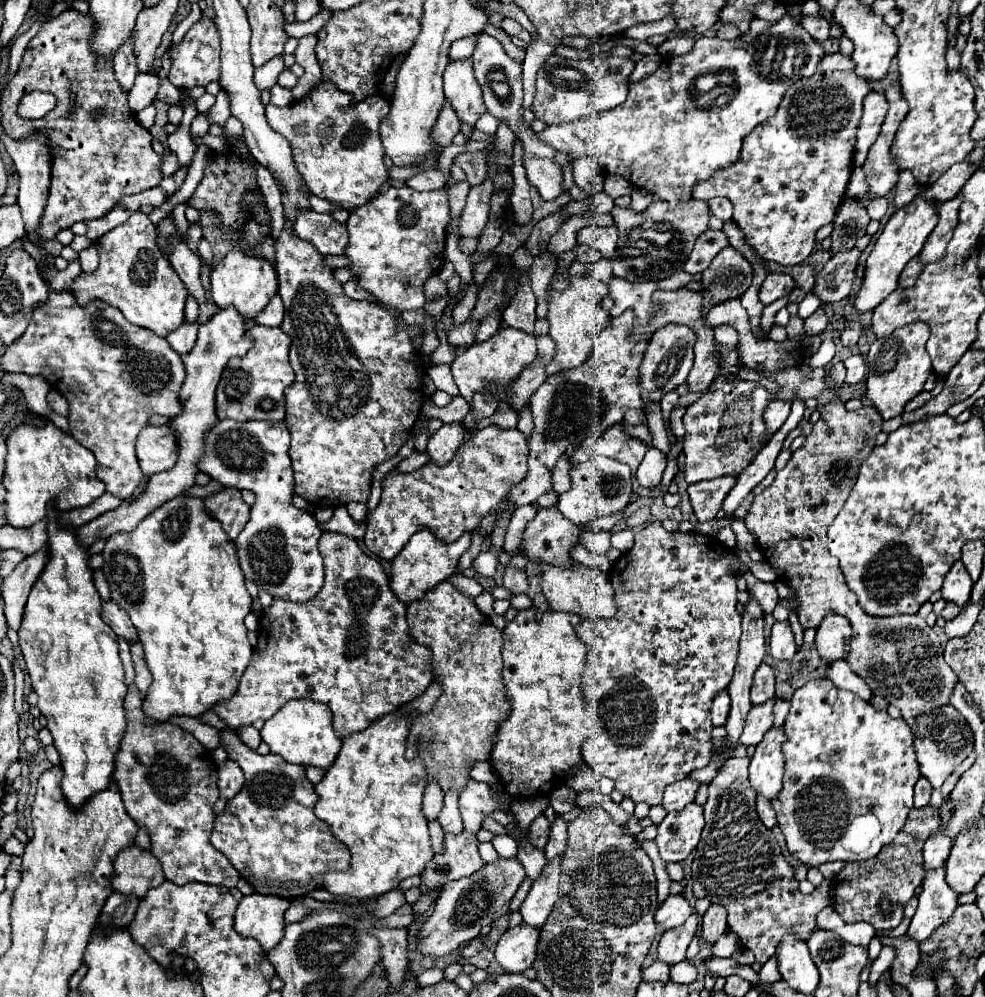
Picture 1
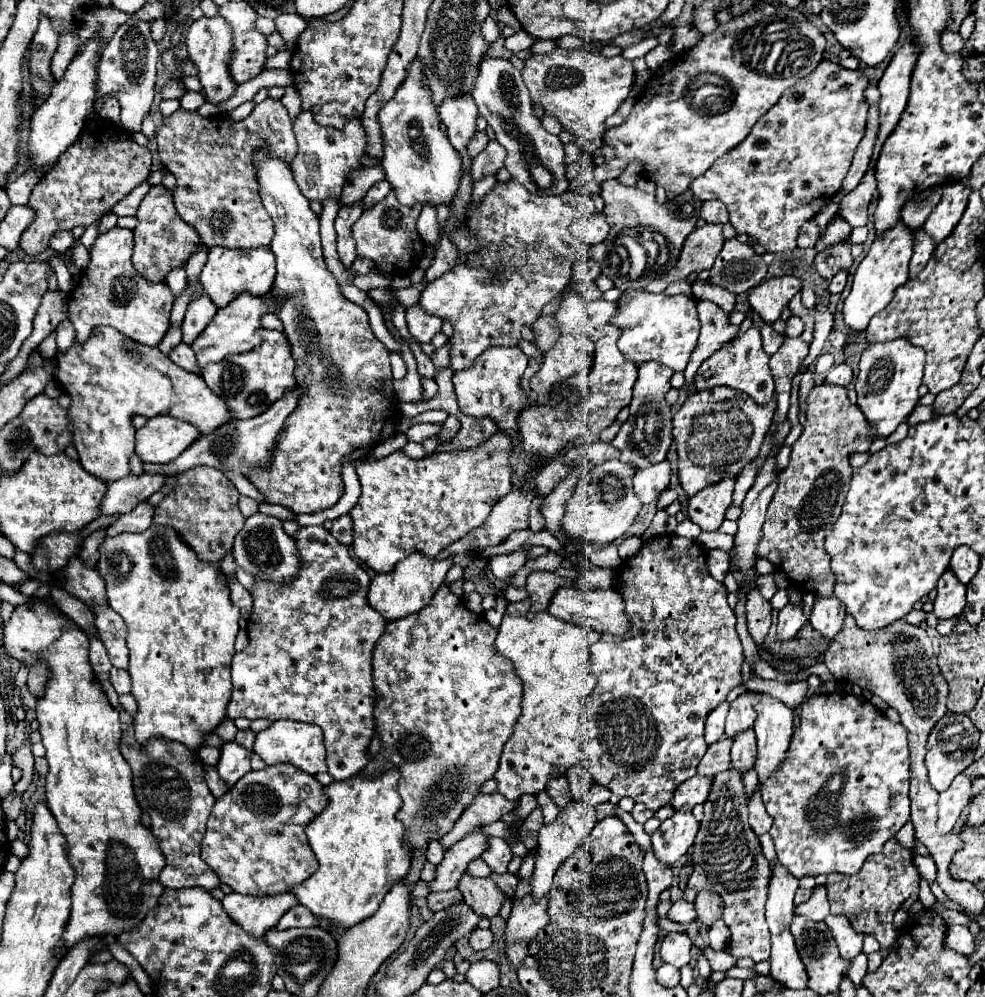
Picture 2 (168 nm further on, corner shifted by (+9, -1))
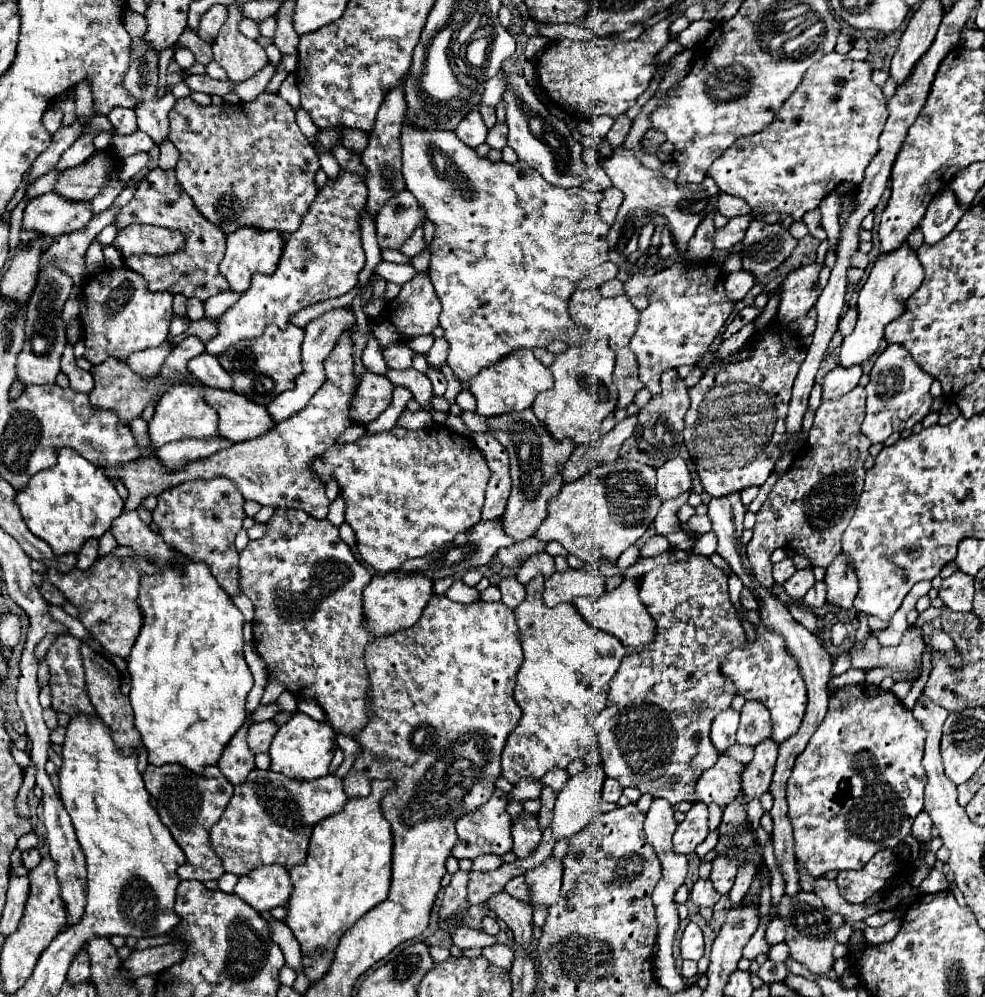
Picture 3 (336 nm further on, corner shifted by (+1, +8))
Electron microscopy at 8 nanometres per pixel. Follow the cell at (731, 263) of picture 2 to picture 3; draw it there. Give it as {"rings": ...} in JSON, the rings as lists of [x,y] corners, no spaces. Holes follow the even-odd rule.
{"rings":[[[763,220],[751,222],[743,242],[743,270],[753,272],[755,278],[763,278],[775,270],[797,246],[797,240],[789,234],[789,228],[783,228],[781,222],[769,224]]]}

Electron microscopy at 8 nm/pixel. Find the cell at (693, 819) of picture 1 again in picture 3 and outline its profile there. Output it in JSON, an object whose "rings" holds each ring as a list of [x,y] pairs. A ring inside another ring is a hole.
{"rings":[[[697,802],[693,808],[685,814],[685,820],[677,826],[673,834],[673,846],[679,854],[691,854],[695,848],[707,838],[707,806]]]}

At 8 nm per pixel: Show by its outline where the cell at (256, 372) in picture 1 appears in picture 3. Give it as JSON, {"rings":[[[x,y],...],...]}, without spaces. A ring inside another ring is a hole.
{"rings":[[[289,324],[287,330],[281,330],[277,326],[267,326],[261,336],[237,342],[217,358],[225,368],[225,372],[233,378],[235,382],[233,390],[237,394],[243,394],[247,400],[255,404],[267,406],[281,392],[295,386],[295,378],[301,374],[301,342],[303,342],[303,328],[295,324]]]}

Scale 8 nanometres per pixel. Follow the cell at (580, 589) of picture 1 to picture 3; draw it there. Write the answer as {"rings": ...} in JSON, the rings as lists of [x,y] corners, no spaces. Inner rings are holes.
{"rings":[[[623,580],[623,584],[617,590],[607,592],[601,598],[581,596],[581,598],[573,600],[573,604],[577,606],[577,610],[585,616],[585,620],[589,624],[619,638],[627,650],[645,650],[645,646],[649,646],[649,642],[653,642],[653,638],[655,638],[655,622],[639,600],[635,580]]]}

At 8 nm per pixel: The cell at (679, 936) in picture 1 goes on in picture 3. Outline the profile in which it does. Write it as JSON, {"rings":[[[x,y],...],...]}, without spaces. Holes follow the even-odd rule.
{"rings":[[[689,922],[683,936],[681,936],[681,956],[685,960],[699,960],[703,956],[705,944],[703,944],[703,932],[697,924]]]}

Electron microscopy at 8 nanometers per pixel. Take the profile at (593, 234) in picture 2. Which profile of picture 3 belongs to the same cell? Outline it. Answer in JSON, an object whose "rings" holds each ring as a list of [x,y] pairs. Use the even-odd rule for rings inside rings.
{"rings":[[[611,186],[611,188],[607,188],[607,190],[603,192],[603,200],[599,202],[599,216],[601,216],[603,222],[613,224],[617,212],[619,212],[621,200],[623,200],[623,194],[621,194],[621,190],[617,190],[615,186]]]}

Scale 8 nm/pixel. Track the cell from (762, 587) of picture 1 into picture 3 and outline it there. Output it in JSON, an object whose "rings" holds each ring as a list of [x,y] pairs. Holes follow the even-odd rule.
{"rings":[[[785,558],[777,564],[773,564],[773,578],[777,584],[783,584],[787,578],[791,578],[795,574],[795,564],[791,558]]]}

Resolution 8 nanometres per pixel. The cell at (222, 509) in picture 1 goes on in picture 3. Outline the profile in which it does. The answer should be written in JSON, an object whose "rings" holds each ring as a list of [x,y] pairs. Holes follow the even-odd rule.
{"rings":[[[227,478],[213,480],[191,480],[179,484],[171,490],[165,490],[157,496],[157,508],[153,510],[153,522],[159,528],[167,546],[173,546],[179,554],[189,558],[191,562],[203,562],[209,566],[211,574],[217,578],[219,586],[227,594],[239,594],[239,574],[237,560],[239,552],[233,544],[235,534],[241,530],[241,522],[245,518],[241,492]]]}

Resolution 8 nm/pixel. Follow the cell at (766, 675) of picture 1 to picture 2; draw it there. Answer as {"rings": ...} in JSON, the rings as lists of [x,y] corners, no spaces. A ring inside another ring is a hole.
{"rings":[[[745,691],[735,701],[731,701],[731,709],[729,709],[727,723],[725,723],[725,735],[727,737],[733,739],[737,733],[753,727],[753,723],[757,719],[753,705],[757,703],[757,699],[761,699],[761,693]]]}

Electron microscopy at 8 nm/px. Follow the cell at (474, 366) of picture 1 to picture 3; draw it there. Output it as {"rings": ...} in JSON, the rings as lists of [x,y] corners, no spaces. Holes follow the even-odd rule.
{"rings":[[[519,350],[517,354],[511,354],[503,358],[501,362],[481,370],[471,380],[471,392],[477,398],[477,412],[481,416],[501,416],[505,412],[521,412],[525,408],[531,408],[537,394],[545,392],[553,386],[553,376],[547,366],[543,366],[531,350]]]}

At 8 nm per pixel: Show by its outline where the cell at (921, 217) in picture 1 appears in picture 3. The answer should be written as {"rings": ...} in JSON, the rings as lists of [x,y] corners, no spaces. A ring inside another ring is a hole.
{"rings":[[[903,244],[901,248],[897,248],[891,254],[881,254],[879,256],[879,260],[875,262],[865,286],[859,292],[857,326],[849,336],[845,336],[845,340],[841,344],[839,364],[843,368],[861,366],[865,360],[869,360],[877,352],[877,348],[883,340],[885,326],[889,322],[897,320],[905,312],[907,298],[917,290],[917,286],[921,286],[921,282],[923,282],[923,268],[917,260],[917,254],[907,244]]]}

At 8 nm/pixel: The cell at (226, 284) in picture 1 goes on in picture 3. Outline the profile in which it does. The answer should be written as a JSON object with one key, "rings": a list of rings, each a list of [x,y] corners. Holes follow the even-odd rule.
{"rings":[[[245,226],[227,236],[227,252],[219,264],[219,272],[227,278],[231,290],[245,292],[251,286],[251,276],[255,272],[273,274],[277,268],[277,258],[283,252],[283,234],[277,230],[261,230],[257,226]]]}

